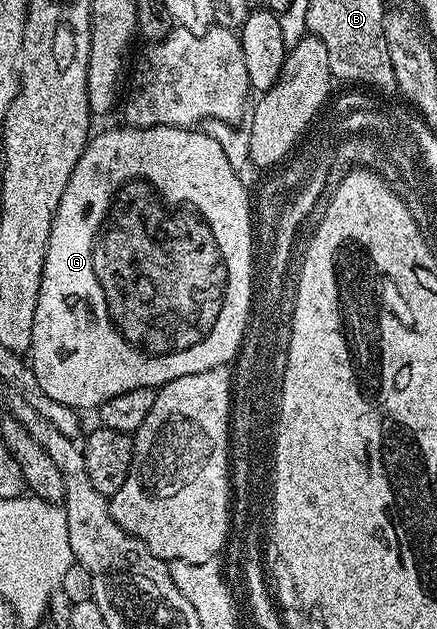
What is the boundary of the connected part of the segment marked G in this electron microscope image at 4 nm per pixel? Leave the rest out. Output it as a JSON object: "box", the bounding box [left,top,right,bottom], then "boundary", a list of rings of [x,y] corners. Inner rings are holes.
{"box":[30,125,254,411],"boundary":[[[150,125],[127,128],[108,129],[97,137],[95,134],[82,151],[70,181],[66,183],[66,191],[62,191],[62,199],[52,220],[48,250],[42,267],[42,283],[38,287],[30,368],[38,387],[42,387],[50,399],[66,403],[77,411],[95,410],[106,403],[106,399],[134,391],[138,387],[159,387],[175,377],[194,375],[198,371],[235,362],[252,307],[254,205],[250,200],[249,186],[243,185],[231,169],[222,145],[196,127]]]}

